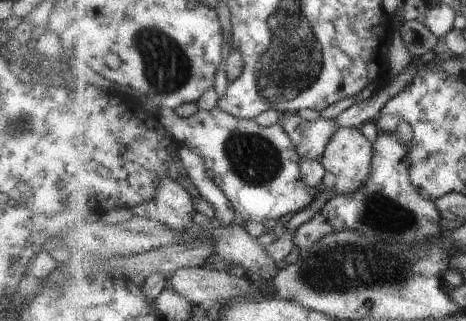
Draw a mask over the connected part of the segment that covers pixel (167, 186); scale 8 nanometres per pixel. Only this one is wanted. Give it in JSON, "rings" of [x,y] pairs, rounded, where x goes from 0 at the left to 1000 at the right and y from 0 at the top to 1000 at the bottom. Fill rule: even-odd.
{"rings":[[[354,548],[330,623],[285,654],[294,676],[333,682],[369,713],[401,720],[418,698],[414,673],[423,654],[416,623],[378,561]]]}

